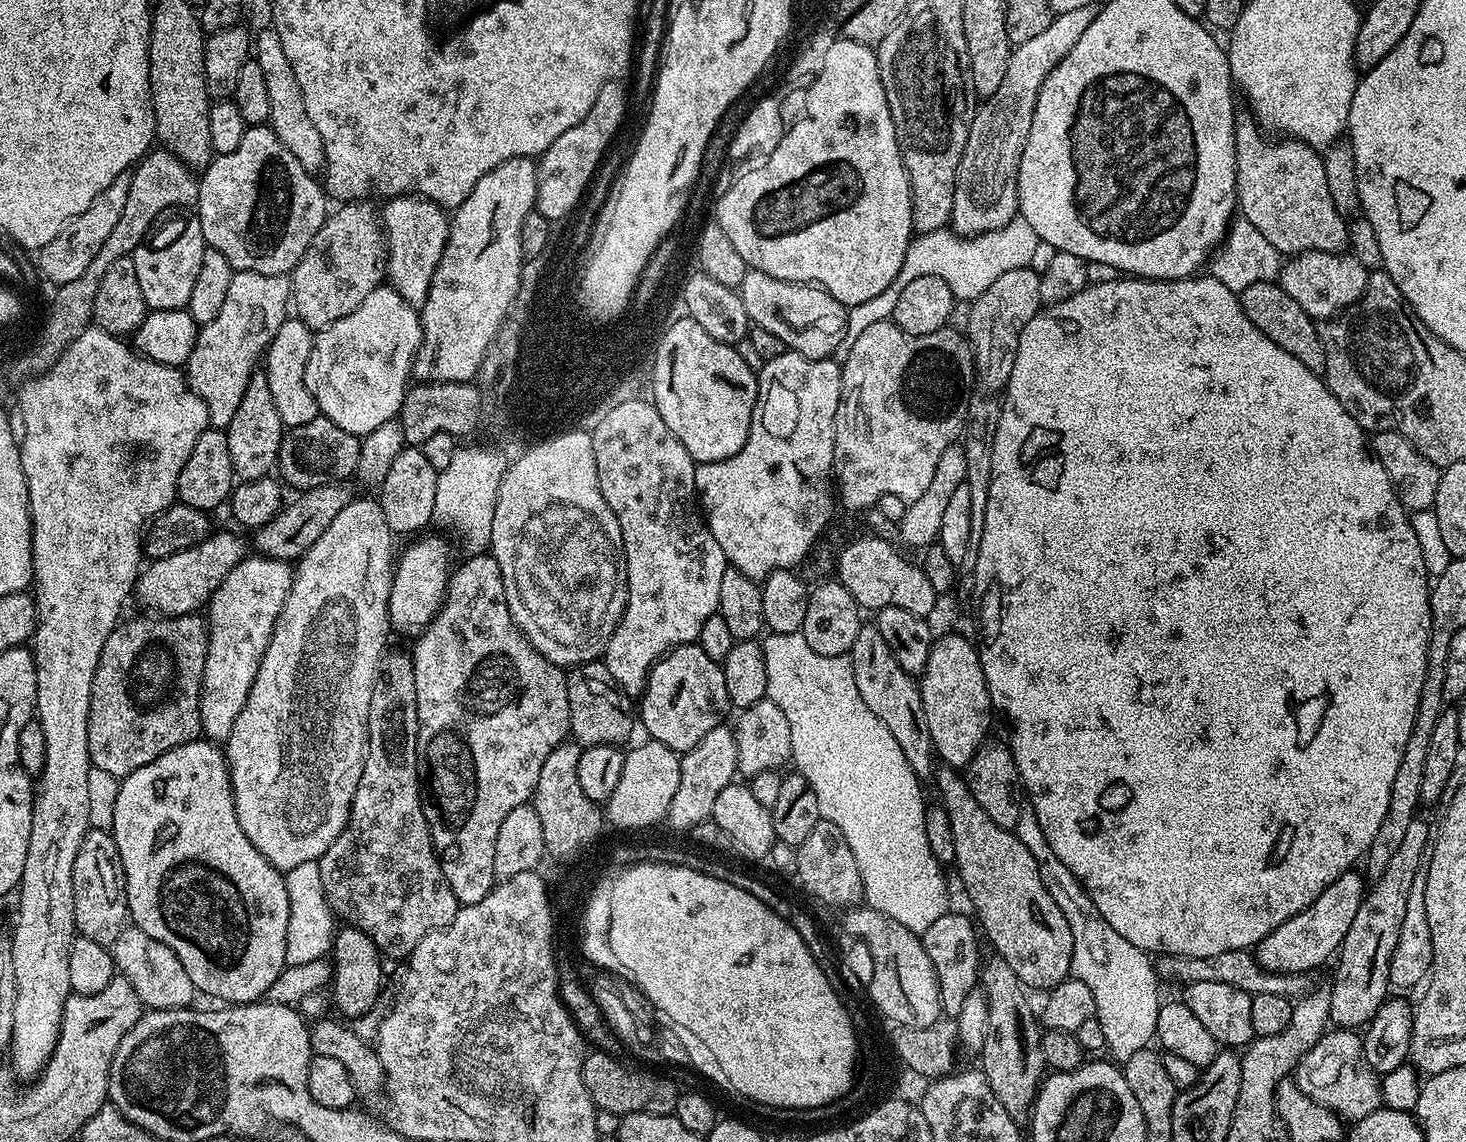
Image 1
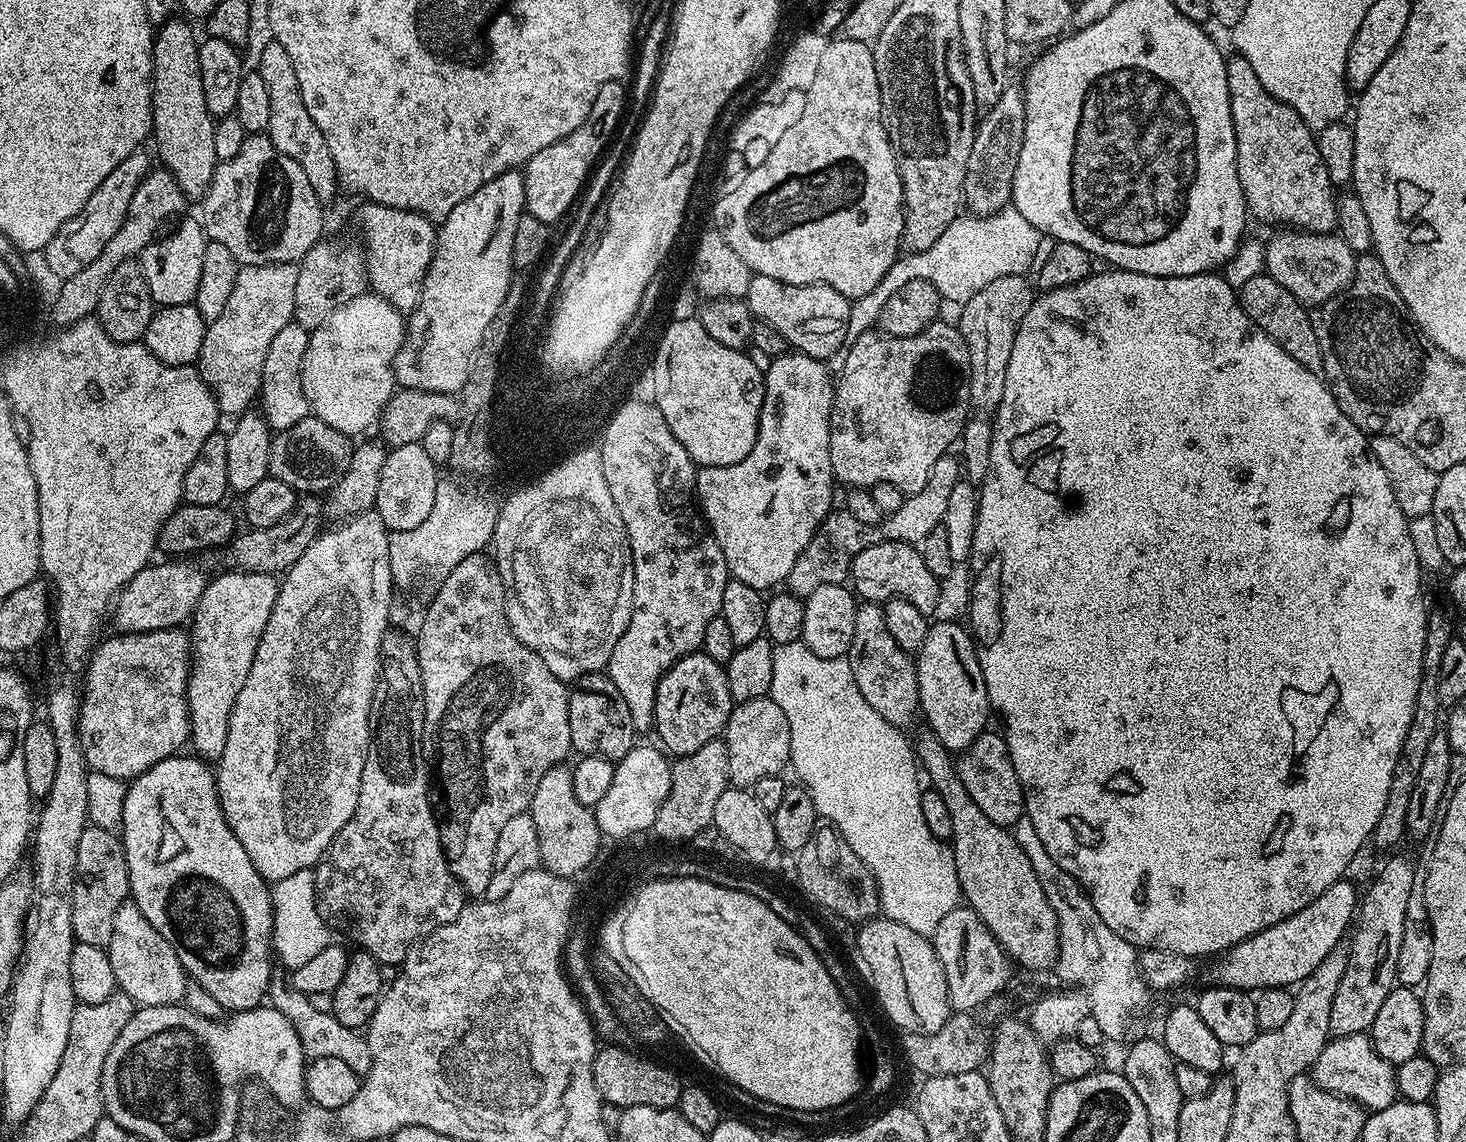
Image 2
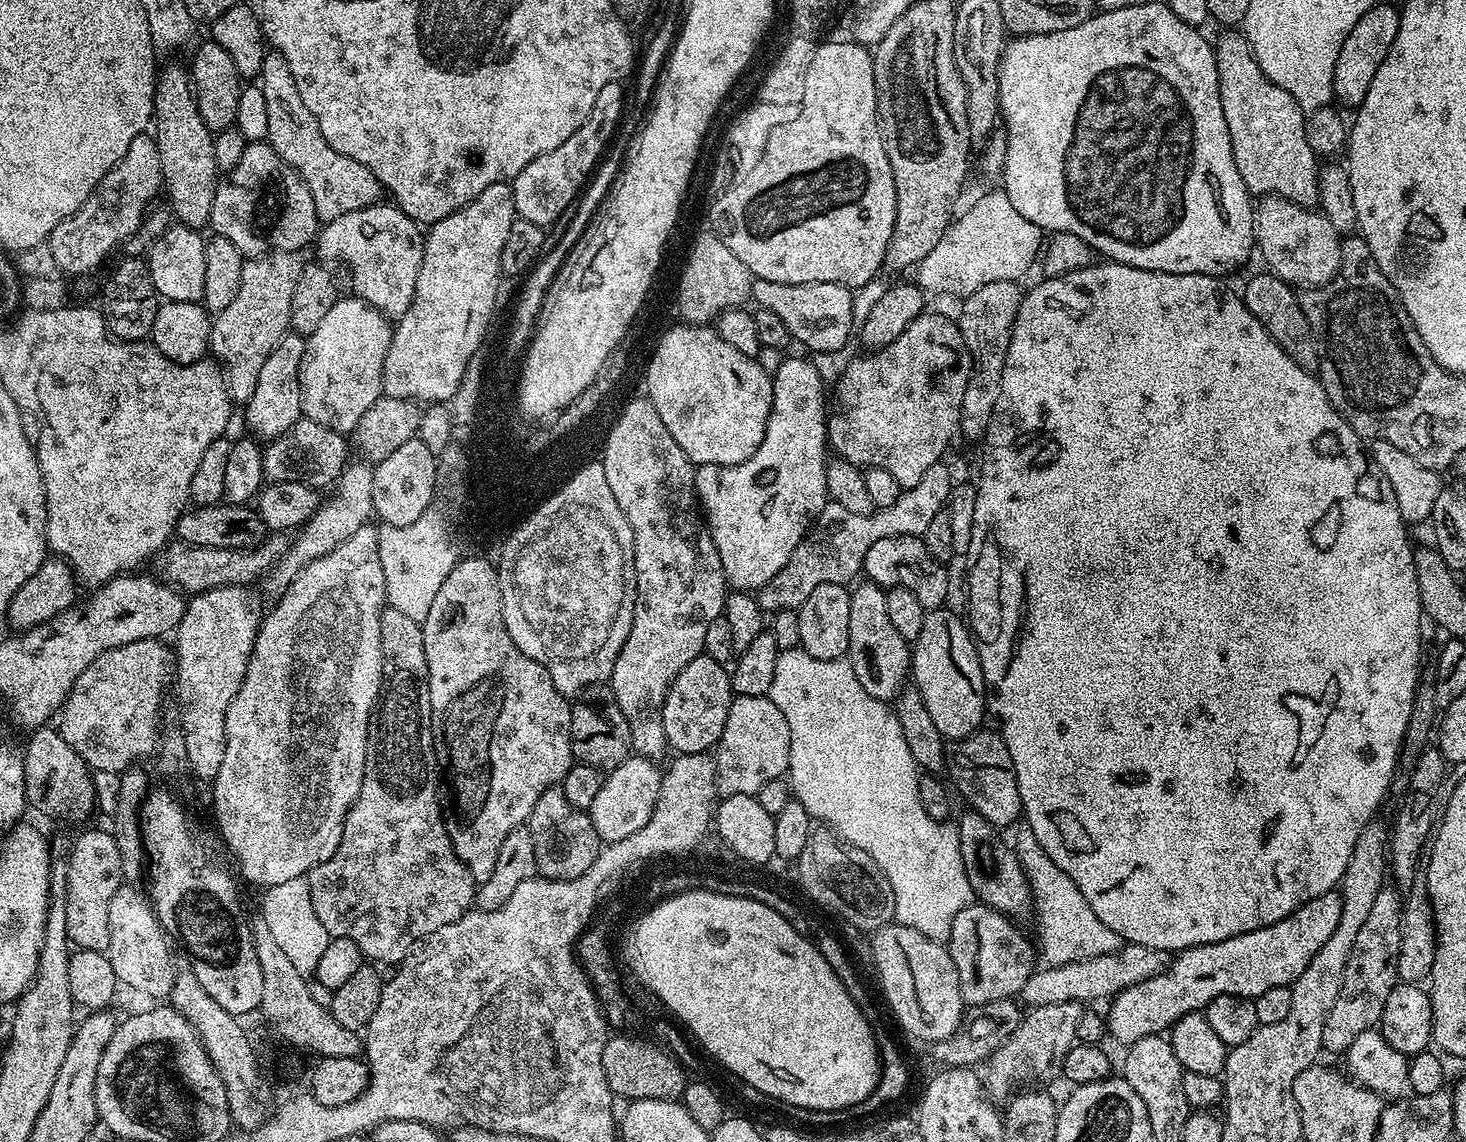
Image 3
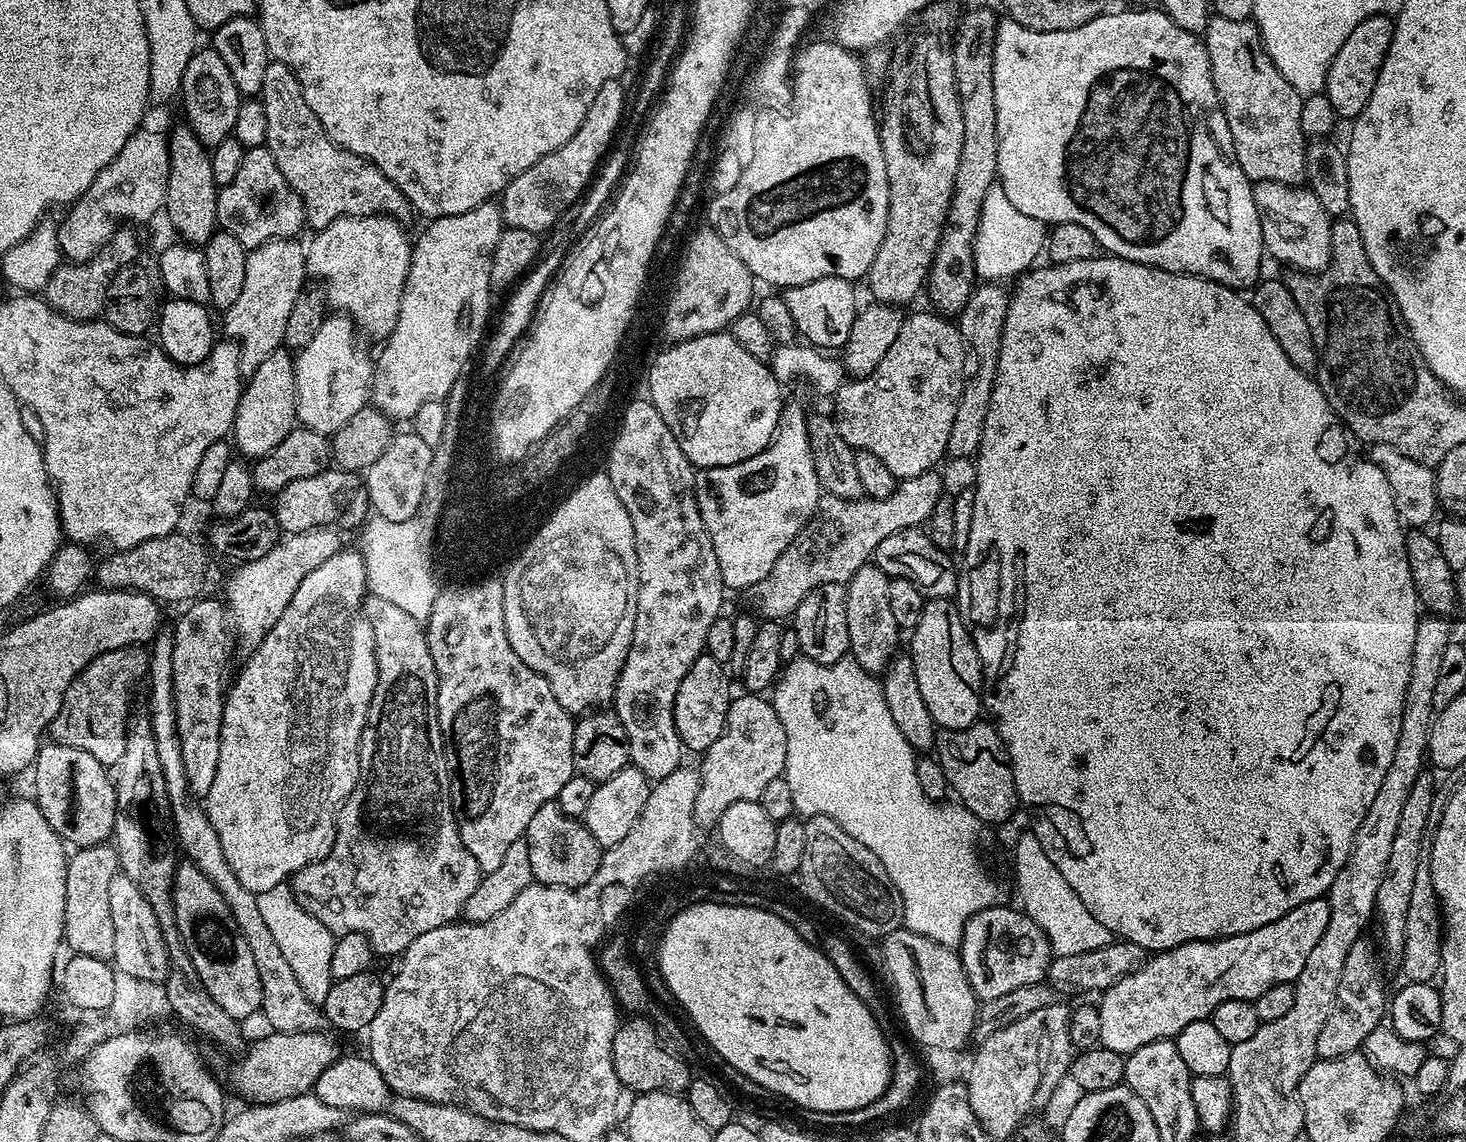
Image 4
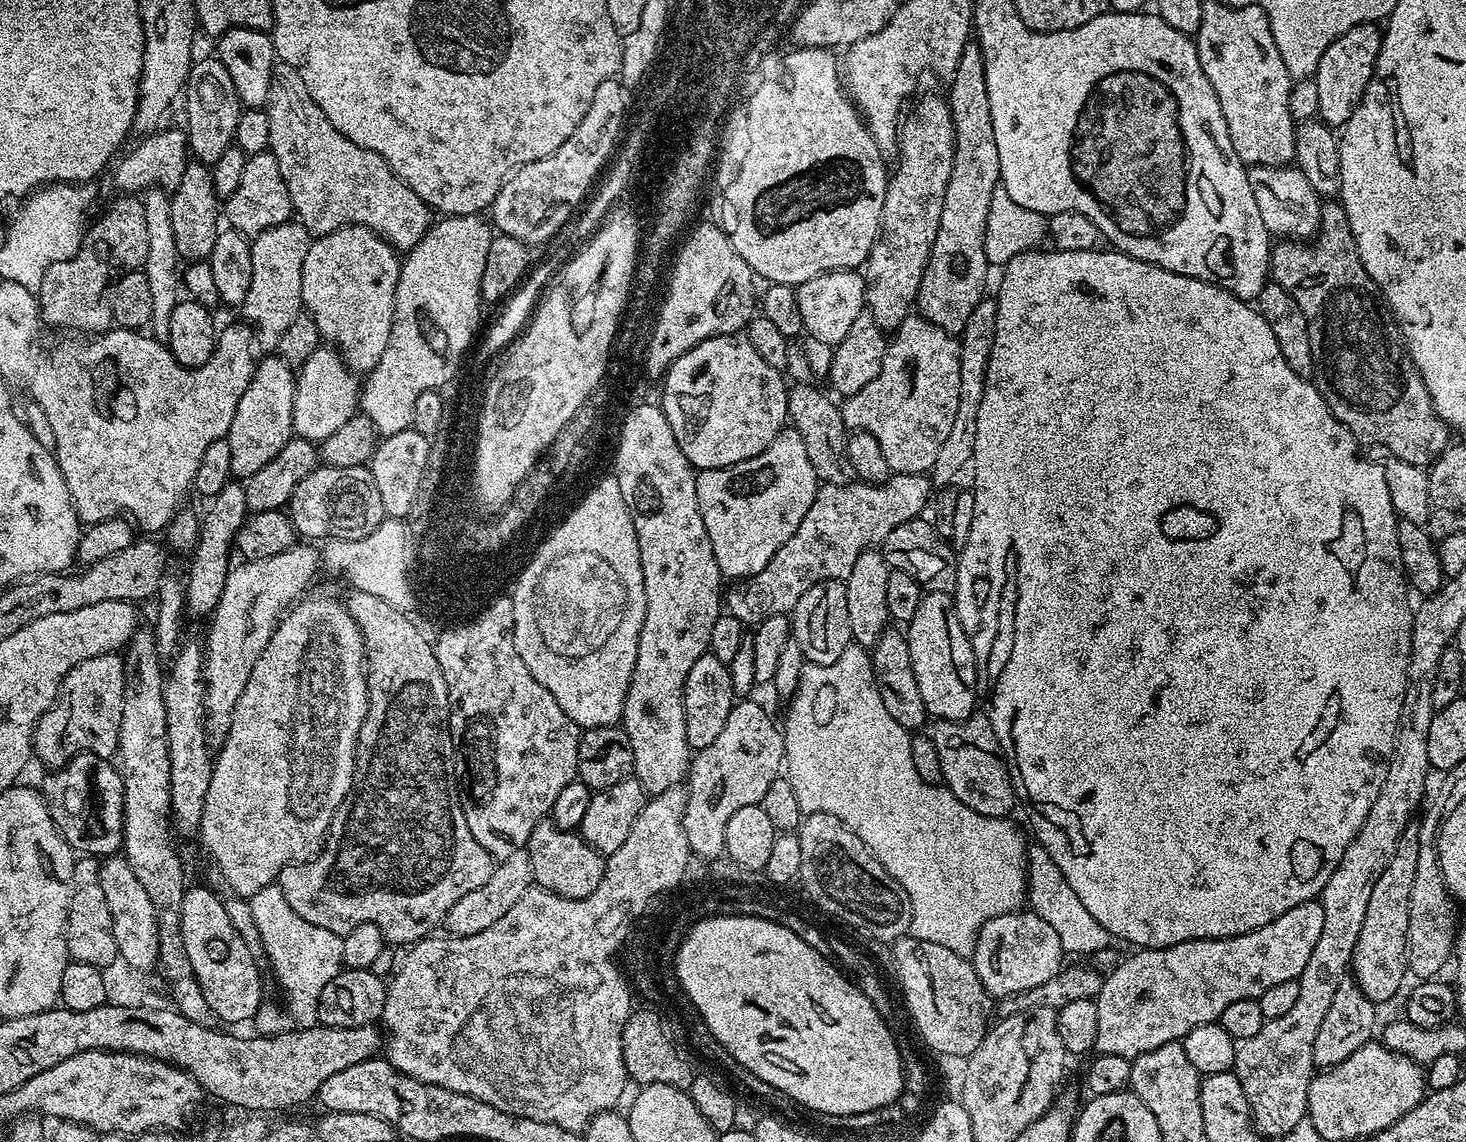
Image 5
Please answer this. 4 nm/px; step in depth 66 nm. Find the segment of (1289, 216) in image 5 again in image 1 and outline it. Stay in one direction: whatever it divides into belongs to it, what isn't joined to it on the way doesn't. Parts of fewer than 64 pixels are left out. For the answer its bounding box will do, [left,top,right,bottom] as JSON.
[1278,252,1369,322]

